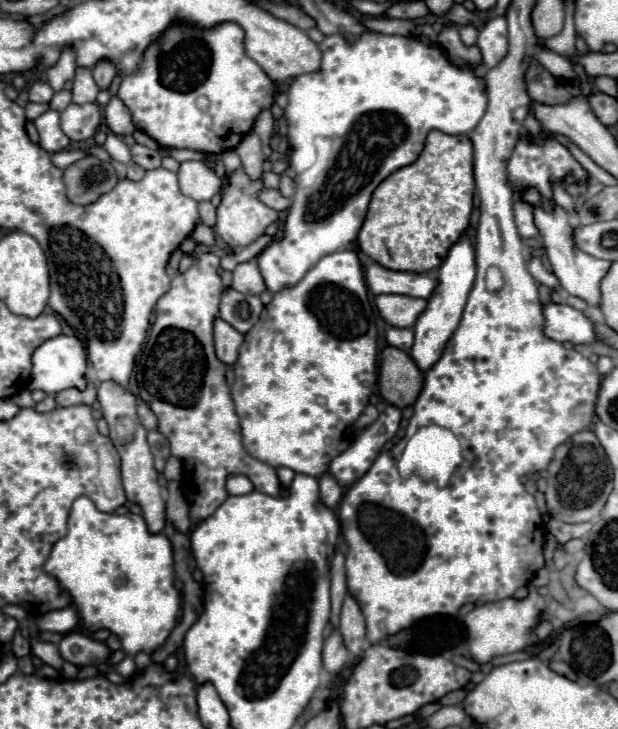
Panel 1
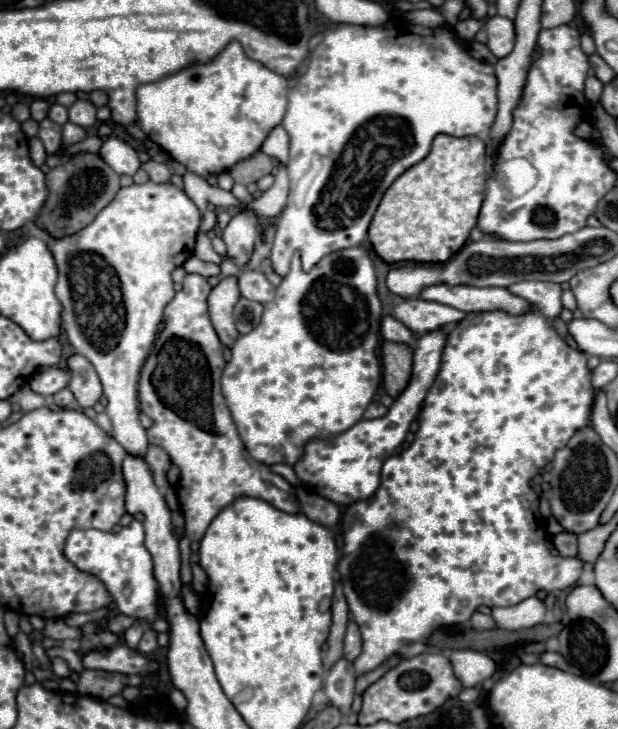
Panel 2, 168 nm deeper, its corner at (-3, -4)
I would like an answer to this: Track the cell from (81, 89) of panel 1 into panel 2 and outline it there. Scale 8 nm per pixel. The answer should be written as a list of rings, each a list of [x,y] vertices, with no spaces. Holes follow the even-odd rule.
[[[77,100],[75,104],[69,106],[69,120],[73,124],[79,124],[79,126],[85,126],[85,128],[91,128],[97,118],[95,118],[95,104],[93,102],[87,102],[87,100]]]

